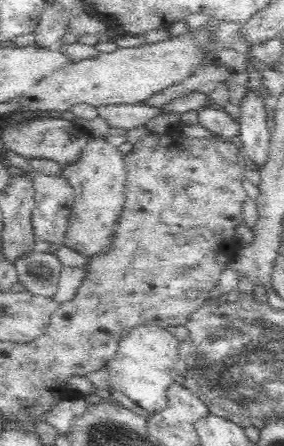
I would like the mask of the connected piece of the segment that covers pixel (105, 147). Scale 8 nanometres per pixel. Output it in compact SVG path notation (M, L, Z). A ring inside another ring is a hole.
M91 135L85 141L85 147L78 152L77 159L62 166L61 175L69 182L70 187L73 187L76 196L72 226L64 245L89 259L95 253L105 251L104 248L110 243L114 224L122 211L127 175L124 153L105 137Z

